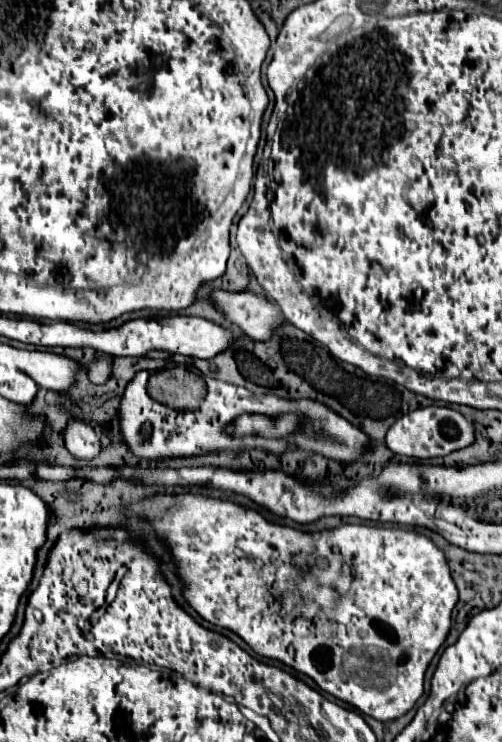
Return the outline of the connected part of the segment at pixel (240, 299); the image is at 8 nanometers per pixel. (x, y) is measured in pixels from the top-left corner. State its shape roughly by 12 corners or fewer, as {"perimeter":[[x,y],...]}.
{"perimeter":[[214,291],[230,323],[270,341],[286,321],[276,303],[252,291]]}

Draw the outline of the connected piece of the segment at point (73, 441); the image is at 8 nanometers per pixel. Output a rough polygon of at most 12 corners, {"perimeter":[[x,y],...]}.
{"perimeter":[[70,423],[64,443],[76,459],[100,451],[100,435],[86,423]]}

